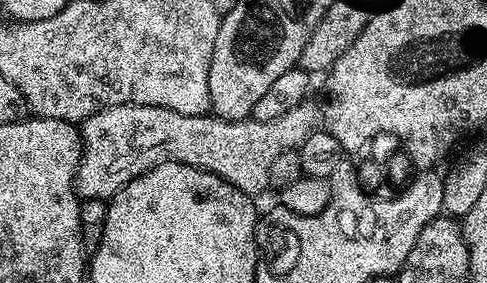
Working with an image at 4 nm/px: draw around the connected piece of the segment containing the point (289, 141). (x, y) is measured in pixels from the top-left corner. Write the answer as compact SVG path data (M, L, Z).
M311 98L304 100L301 106L293 106L293 110L289 110L289 114L281 114L281 118L273 118L270 122L257 122L250 118L245 120L220 120L219 117L214 114L186 116L185 114L177 114L177 110L158 108L157 106L141 106L140 104L122 104L121 106L109 106L105 110L97 110L97 114L86 116L81 122L83 157L79 159L79 169L75 175L75 190L83 200L110 201L111 197L117 194L117 190L121 190L129 182L133 182L133 178L145 174L153 166L161 166L161 162L181 162L185 166L193 166L194 168L205 170L206 172L216 172L221 178L225 178L227 182L233 186L237 186L246 196L252 198L258 197L258 192L268 191L269 166L273 166L273 161L277 159L277 154L296 151L301 146L301 142L305 142L305 138L309 138L309 134L313 134L320 127L321 108L318 103L315 105L313 100L314 99Z

